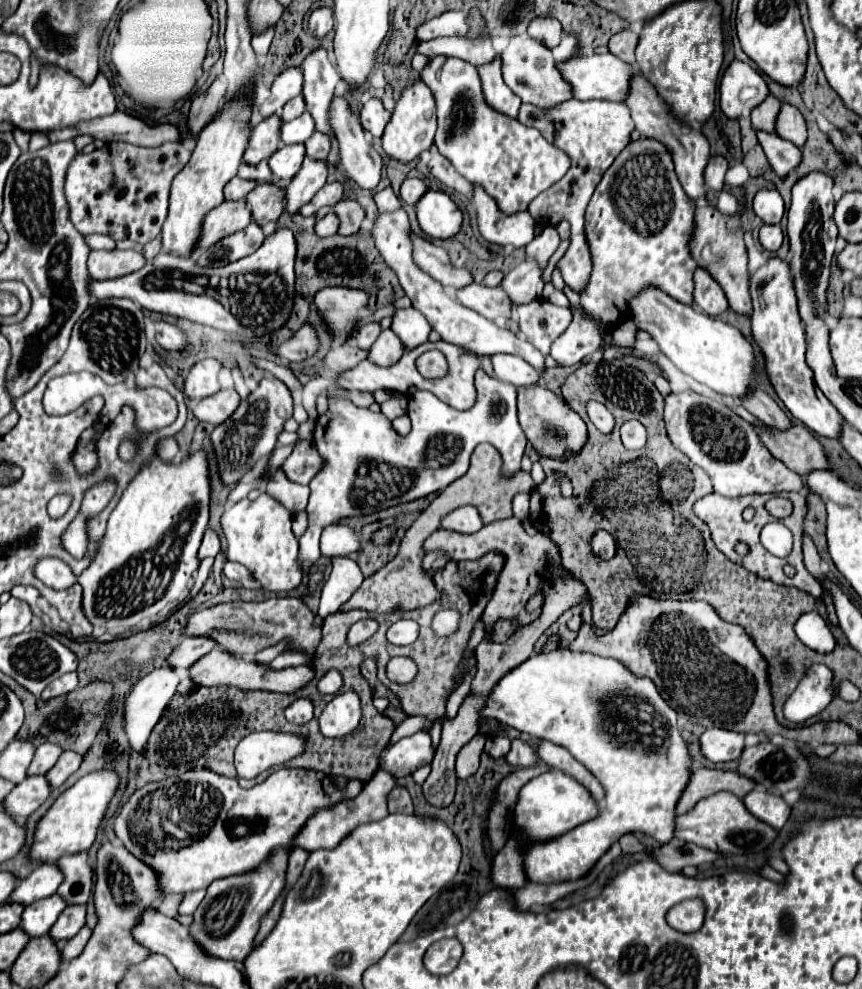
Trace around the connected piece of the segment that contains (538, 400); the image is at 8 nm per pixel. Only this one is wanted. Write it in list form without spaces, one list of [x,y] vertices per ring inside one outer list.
[[[538,385],[518,387],[518,421],[528,441],[542,455],[556,455],[564,459],[564,451],[578,451],[586,443],[586,425],[584,421],[552,391]]]

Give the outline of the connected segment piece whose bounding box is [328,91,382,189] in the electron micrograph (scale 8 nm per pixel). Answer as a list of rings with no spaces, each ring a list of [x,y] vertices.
[[[344,91],[334,93],[332,101],[330,101],[330,111],[328,111],[328,125],[334,133],[334,139],[338,143],[338,151],[340,151],[340,167],[344,171],[344,175],[352,181],[356,181],[362,189],[374,189],[380,181],[380,173],[382,173],[382,157],[376,153],[376,149],[370,143],[370,137],[366,135],[366,131],[362,129],[358,117],[352,113],[352,107],[344,95]]]

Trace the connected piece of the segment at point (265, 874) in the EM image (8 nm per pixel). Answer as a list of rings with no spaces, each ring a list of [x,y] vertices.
[[[284,847],[284,851],[272,851],[272,859],[260,867],[260,871],[252,871],[252,875],[238,875],[214,881],[204,901],[194,913],[194,923],[190,927],[192,937],[200,941],[200,945],[214,957],[244,961],[252,949],[252,941],[260,927],[260,917],[272,907],[280,891],[284,889],[284,871],[288,853],[292,847]]]

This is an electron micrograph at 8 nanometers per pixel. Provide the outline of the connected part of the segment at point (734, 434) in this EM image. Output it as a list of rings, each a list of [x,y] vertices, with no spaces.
[[[694,391],[670,393],[664,397],[664,403],[664,423],[674,447],[710,475],[714,493],[734,499],[752,493],[802,491],[802,477],[774,459],[760,439],[756,439],[750,423],[734,415],[726,405]]]

